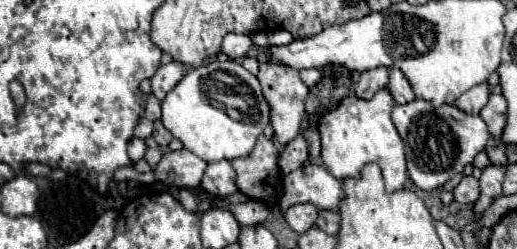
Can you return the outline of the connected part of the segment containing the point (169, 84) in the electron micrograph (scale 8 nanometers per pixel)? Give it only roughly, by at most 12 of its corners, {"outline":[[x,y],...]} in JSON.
{"outline":[[171,61],[151,77],[157,99],[165,95],[189,71],[187,65]]}

